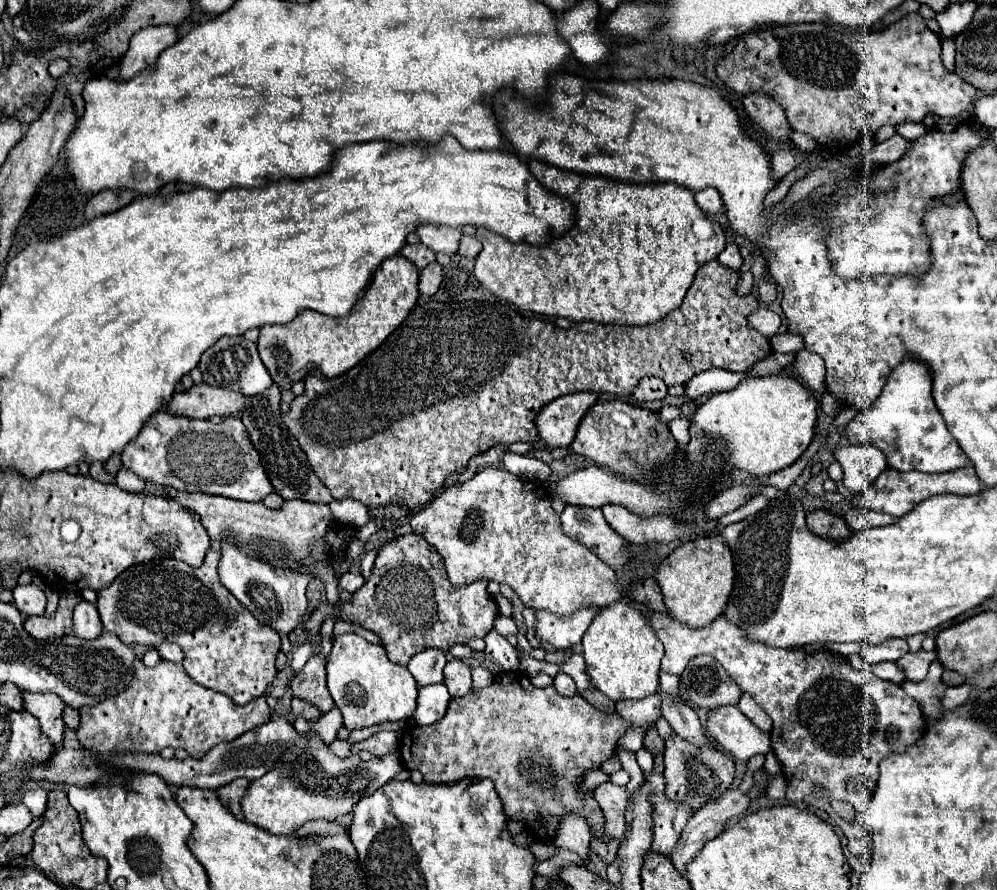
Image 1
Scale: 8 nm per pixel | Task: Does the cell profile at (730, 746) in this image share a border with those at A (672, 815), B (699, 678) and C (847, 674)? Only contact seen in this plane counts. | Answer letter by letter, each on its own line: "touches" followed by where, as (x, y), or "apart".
A: apart
B: touches (722, 705)
C: touches (770, 741)

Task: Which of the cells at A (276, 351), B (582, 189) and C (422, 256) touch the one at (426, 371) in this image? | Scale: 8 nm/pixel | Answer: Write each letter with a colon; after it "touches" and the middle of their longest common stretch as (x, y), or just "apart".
A: touches (364, 358)
B: touches (653, 321)
C: apart

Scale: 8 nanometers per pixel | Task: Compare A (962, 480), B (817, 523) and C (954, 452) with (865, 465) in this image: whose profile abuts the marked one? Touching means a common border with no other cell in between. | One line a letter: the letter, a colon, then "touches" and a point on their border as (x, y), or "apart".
A: touches (872, 484)
B: apart
C: touches (876, 447)

